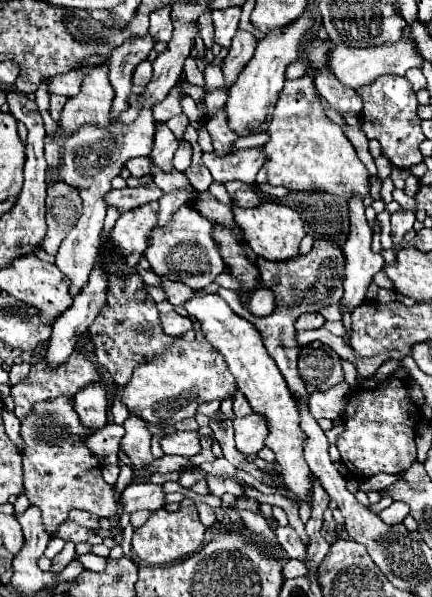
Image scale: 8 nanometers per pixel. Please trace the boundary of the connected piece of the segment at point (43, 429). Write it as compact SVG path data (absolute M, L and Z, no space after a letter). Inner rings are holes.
M55 399L51 403L39 403L35 411L21 423L23 435L23 485L31 505L37 505L43 513L47 533L57 531L59 523L67 519L71 509L91 511L99 517L117 517L119 505L113 485L101 477L99 461L91 457L91 451L81 441L89 431L79 427L79 417L71 407L71 399Z

